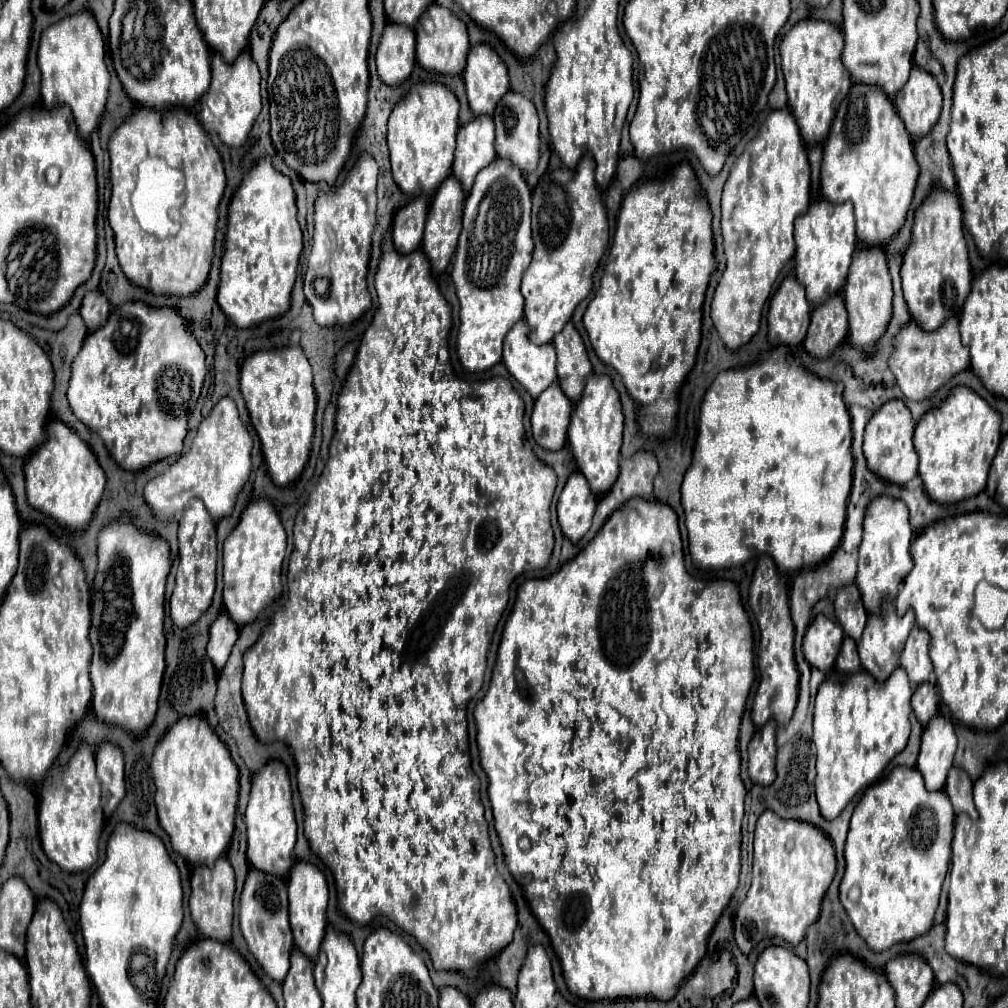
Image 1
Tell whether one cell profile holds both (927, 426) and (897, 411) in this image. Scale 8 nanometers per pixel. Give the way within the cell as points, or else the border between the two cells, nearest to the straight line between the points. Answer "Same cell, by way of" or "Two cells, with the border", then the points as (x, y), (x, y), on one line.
Two cells, with the border (917, 422), (913, 436), (913, 444), (919, 455), (918, 479)

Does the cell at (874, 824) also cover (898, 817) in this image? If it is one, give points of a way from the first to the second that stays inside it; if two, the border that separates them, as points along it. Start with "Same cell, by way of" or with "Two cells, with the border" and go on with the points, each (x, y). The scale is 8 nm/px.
Same cell, by way of (884, 811)

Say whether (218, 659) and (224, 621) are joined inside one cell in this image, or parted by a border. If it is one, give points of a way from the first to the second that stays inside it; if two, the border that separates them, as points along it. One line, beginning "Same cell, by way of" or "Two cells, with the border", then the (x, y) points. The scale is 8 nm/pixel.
Same cell, by way of (217, 651)

